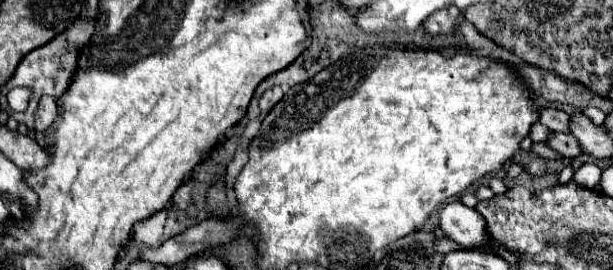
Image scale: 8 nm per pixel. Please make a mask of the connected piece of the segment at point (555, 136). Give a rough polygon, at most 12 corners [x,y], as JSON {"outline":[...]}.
{"outline":[[551,132],[549,148],[571,160],[583,154],[571,134]]}

